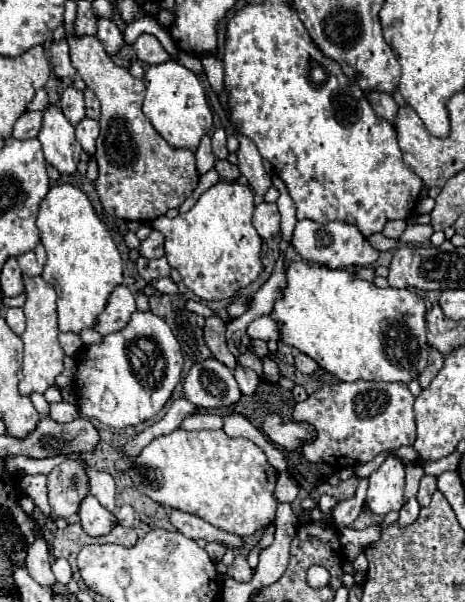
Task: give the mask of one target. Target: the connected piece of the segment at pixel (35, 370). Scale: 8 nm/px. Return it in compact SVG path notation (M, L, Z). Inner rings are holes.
M41 277L25 279L25 317L27 317L27 329L21 335L23 339L23 381L19 385L19 393L31 395L31 393L45 393L49 387L55 385L55 377L63 371L63 349L57 341L59 329L57 329L57 293L51 285L47 285Z

